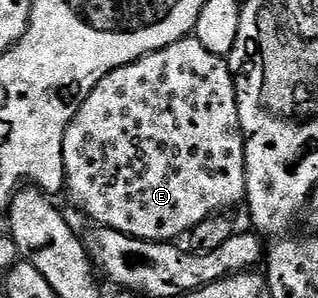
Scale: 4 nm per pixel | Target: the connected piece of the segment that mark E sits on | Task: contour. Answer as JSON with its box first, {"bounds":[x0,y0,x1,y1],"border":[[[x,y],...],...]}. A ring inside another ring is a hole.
{"bounds":[64,36,246,242],"border":[[[194,36],[183,38],[180,42],[170,44],[166,48],[162,48],[158,52],[148,54],[144,58],[140,58],[136,62],[130,63],[128,66],[118,68],[114,72],[110,72],[96,85],[90,92],[90,96],[82,104],[82,108],[78,108],[78,112],[74,116],[74,120],[66,128],[64,133],[64,181],[66,183],[66,195],[85,214],[88,218],[93,218],[91,221],[98,226],[106,228],[114,228],[118,232],[122,232],[131,238],[141,238],[147,242],[176,242],[183,239],[188,231],[194,229],[198,224],[202,224],[202,220],[219,215],[221,212],[232,212],[236,205],[245,201],[244,193],[246,192],[246,160],[244,159],[244,133],[240,127],[238,120],[238,100],[236,99],[236,80],[232,77],[232,73],[228,71],[227,61],[221,55],[212,52],[206,52],[206,48],[202,48],[202,44]]]}

